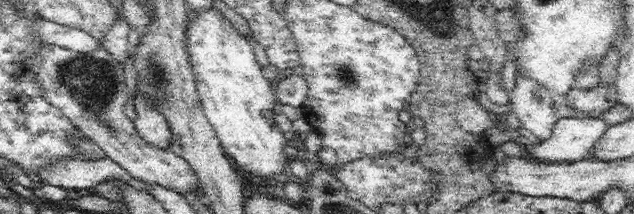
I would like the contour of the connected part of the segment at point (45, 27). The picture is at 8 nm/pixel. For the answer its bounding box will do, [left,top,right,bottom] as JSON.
[40,21,101,52]

